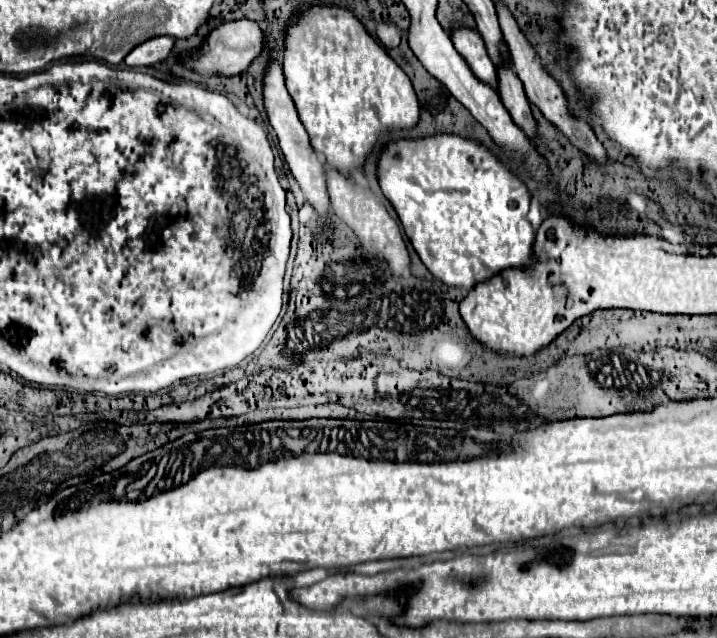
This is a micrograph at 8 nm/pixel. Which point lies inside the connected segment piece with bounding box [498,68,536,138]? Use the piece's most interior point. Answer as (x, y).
(512, 94)

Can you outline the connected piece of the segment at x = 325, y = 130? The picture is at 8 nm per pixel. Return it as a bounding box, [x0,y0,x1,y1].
[284,4,420,174]

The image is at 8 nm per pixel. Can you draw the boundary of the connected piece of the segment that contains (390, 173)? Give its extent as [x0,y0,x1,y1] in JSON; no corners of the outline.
[376,134,534,290]

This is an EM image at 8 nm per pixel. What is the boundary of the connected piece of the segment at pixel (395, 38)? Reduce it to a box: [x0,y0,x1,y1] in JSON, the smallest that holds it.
[376,22,400,48]

